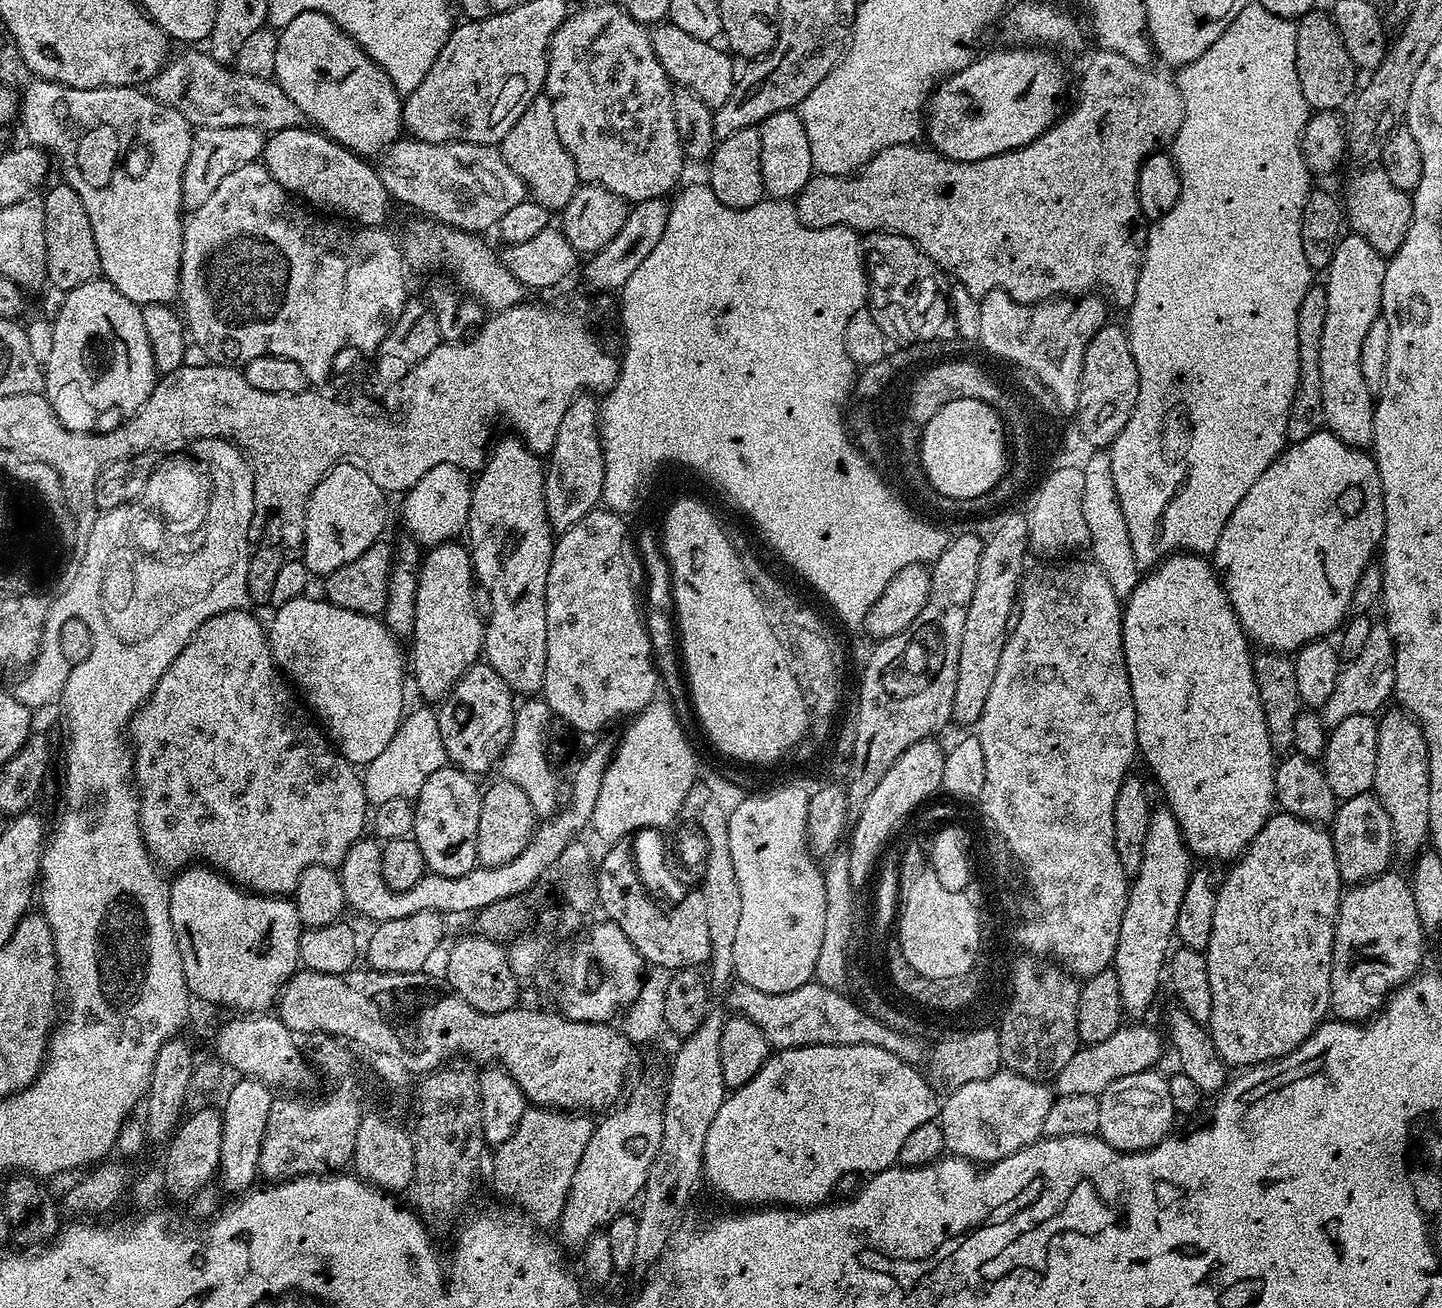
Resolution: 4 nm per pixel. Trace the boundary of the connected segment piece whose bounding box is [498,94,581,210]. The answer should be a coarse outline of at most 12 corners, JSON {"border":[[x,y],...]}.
{"border":[[541,94],[498,149],[527,195],[562,210],[581,183]]}

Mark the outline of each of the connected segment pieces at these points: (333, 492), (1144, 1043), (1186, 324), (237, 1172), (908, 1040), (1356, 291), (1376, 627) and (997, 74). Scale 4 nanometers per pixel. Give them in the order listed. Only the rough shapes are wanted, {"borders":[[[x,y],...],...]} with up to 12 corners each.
{"borders":[[[359,464],[314,486],[302,559],[323,578],[383,537],[389,497]],[[1147,1023],[1077,1048],[1054,1077],[1057,1097],[1095,1096],[1157,1067]],[[1296,24],[1174,79],[1178,202],[1126,312],[1138,402],[1082,466],[1091,559],[1211,554],[1289,443]],[[240,1078],[222,1107],[218,1180],[244,1194],[258,1180],[274,1092]],[[732,982],[727,1011],[773,1049],[878,1046],[913,1066],[917,1037],[809,982],[766,994]],[[1344,234],[1328,263],[1322,329],[1327,431],[1371,449],[1362,342],[1382,316],[1386,260]],[[1373,623],[1322,709],[1331,729],[1379,713],[1396,687],[1396,644]],[[1044,46],[999,47],[952,73],[927,143],[974,162],[1038,139],[1068,72]]]}

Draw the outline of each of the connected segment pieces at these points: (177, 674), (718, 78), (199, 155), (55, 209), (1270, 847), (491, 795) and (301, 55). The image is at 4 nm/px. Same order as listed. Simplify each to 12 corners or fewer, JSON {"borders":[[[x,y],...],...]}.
{"borders":[[[265,625],[192,635],[126,732],[142,838],[253,894],[365,835]],[[671,22],[651,29],[669,80],[713,110],[738,79],[733,57]],[[197,128],[182,174],[184,208],[202,206],[238,166],[257,163],[259,128]],[[57,182],[46,210],[47,283],[65,293],[101,275],[82,198]],[[1273,814],[1216,891],[1206,1027],[1289,1056],[1332,1007],[1332,834]],[[521,787],[483,789],[478,861],[506,866],[526,850],[538,817]],[[329,16],[279,29],[274,79],[357,156],[401,139],[401,93]]]}

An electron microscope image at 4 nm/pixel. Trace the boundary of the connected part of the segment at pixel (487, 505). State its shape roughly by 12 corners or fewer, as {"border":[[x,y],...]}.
{"border":[[508,434],[466,529],[489,592],[482,656],[513,693],[546,674],[545,465]]}

